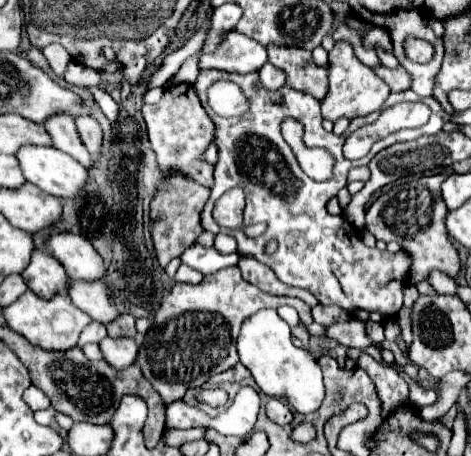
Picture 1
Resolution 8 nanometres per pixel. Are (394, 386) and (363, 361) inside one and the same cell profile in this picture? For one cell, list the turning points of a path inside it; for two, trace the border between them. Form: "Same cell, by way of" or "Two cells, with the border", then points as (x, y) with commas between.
Same cell, by way of (393, 384)

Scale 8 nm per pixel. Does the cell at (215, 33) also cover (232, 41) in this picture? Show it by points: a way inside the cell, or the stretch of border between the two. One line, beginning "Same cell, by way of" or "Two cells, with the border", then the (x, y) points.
Two cells, with the border (200, 55), (211, 53), (222, 40), (222, 35), (235, 29)

